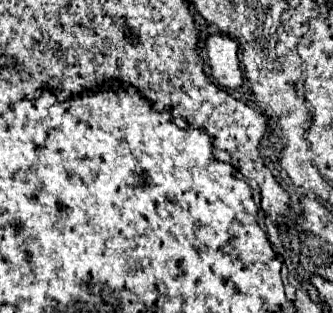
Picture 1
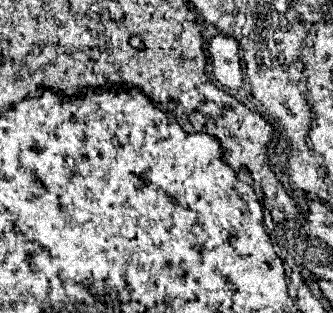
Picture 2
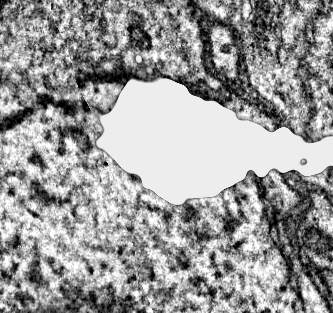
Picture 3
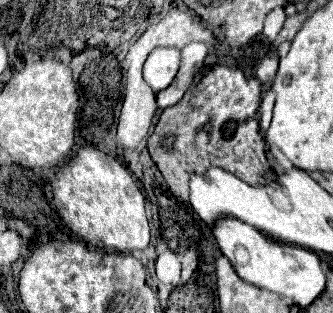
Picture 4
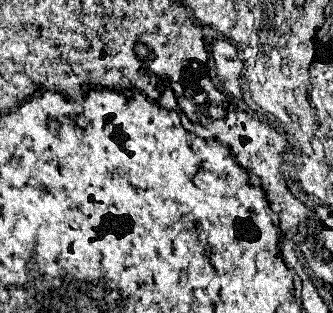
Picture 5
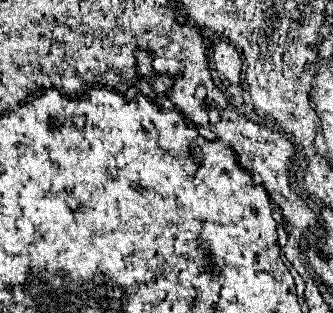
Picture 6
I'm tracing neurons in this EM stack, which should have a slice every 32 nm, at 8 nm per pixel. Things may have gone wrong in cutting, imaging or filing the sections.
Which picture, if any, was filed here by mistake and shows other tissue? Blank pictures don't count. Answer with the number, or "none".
4

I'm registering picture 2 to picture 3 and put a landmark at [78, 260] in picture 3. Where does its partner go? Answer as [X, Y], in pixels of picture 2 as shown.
[75, 248]

